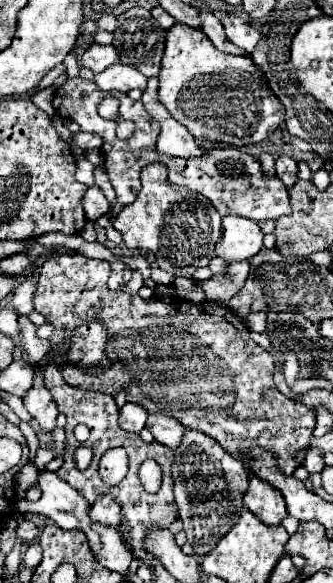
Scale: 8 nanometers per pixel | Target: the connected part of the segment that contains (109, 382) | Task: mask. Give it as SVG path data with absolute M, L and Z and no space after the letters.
M53 253L41 267L39 271L39 279L37 279L37 293L35 293L35 311L39 311L47 323L53 325L53 333L51 333L51 347L57 347L61 343L71 343L71 337L73 337L73 331L81 325L81 319L85 321L103 321L103 325L107 325L107 359L109 359L109 365L103 367L103 369L79 369L77 365L67 365L67 359L55 359L53 363L57 365L63 365L63 377L69 385L75 385L79 389L93 389L93 391L105 391L109 393L111 397L115 397L121 389L127 391L127 401L131 403L139 403L143 409L147 409L147 413L163 413L163 415L171 415L175 419L179 419L187 429L197 429L197 431L203 431L205 435L209 435L211 439L217 439L231 455L237 457L237 451L241 449L251 449L255 445L275 453L277 457L277 463L279 467L283 469L285 475L293 475L293 471L303 465L305 455L307 455L307 449L309 449L309 441L311 441L311 435L313 435L313 429L315 429L315 411L313 409L307 409L307 405L303 403L297 403L285 395L281 395L273 383L273 367L275 367L275 361L273 357L261 349L259 345L255 345L249 337L249 329L245 325L245 321L233 313L229 307L225 305L213 305L213 303L201 303L201 305L195 305L195 303L187 303L179 297L173 297L173 295L153 295L151 299L141 299L139 295L129 295L129 293L123 293L123 291L111 291L107 287L107 279L109 279L109 263L107 261L97 261L97 259L89 259L89 257L83 257L79 253Z

